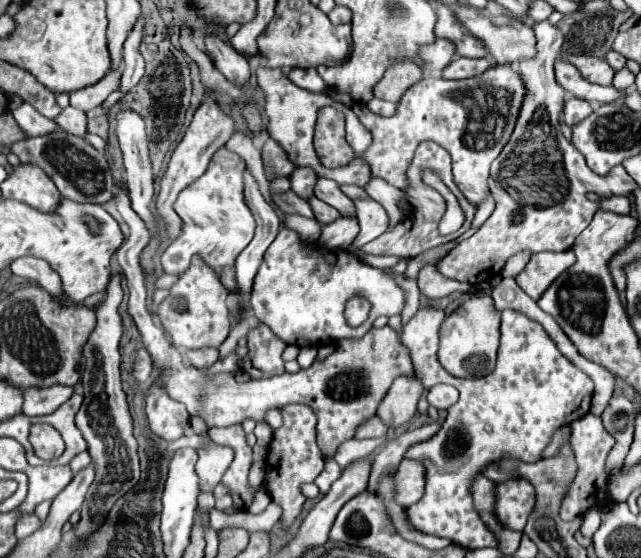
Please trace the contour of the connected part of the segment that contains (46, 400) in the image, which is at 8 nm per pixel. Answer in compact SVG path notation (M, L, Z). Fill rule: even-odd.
M59 384L46 388L31 387L23 393L22 412L30 416L44 416L62 406L74 390Z

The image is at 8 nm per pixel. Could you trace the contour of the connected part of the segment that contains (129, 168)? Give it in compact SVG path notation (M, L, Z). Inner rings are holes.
M126 108L116 114L116 134L120 140L120 150L124 154L124 168L126 168L126 184L130 192L130 200L134 204L134 210L142 220L146 220L146 226L154 232L156 230L156 216L150 210L150 202L154 196L154 174L152 174L152 160L150 160L150 150L148 150L148 136L146 136L146 124L144 118Z

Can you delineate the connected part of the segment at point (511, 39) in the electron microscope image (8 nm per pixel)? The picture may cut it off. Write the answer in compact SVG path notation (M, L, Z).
M456 6L456 16L458 20L462 20L464 28L478 36L488 54L494 56L494 60L498 64L506 64L506 62L516 62L520 58L534 58L536 56L536 36L532 32L530 26L526 26L520 20L514 20L510 14L492 14L490 10L476 10L476 8L468 8L468 6Z

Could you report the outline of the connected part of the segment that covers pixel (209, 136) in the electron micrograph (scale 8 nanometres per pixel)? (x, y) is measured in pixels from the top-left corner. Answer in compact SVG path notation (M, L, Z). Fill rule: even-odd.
M208 98L194 112L194 118L192 118L182 142L176 146L176 150L174 150L170 162L168 162L168 170L160 178L160 190L158 190L158 198L156 198L156 212L166 224L166 240L168 240L168 244L172 244L182 232L182 220L180 220L180 216L174 210L174 202L176 202L178 194L206 172L208 162L214 156L214 152L218 148L222 148L228 142L230 136L232 136L232 118L222 114L218 104L212 98Z

